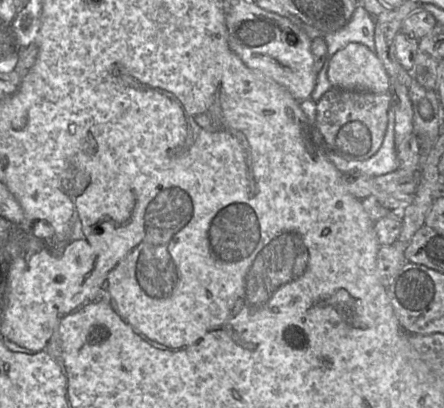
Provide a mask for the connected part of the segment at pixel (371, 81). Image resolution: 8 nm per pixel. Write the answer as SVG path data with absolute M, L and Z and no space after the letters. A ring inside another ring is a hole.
M350 43L333 54L327 64L332 88L385 93L391 91L390 78L374 50Z

